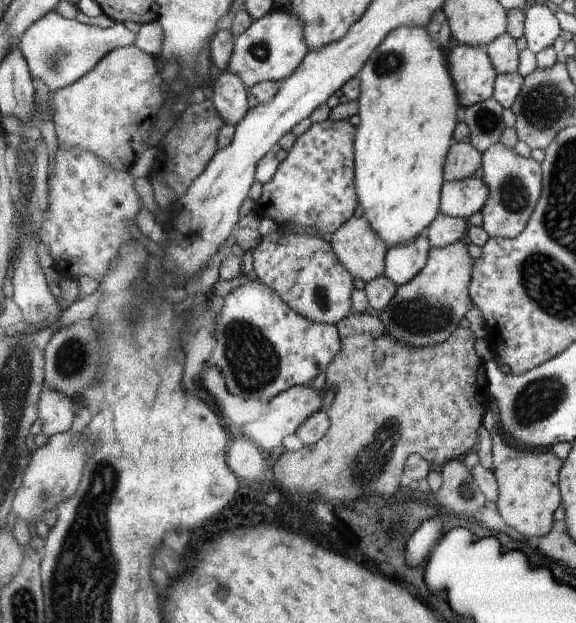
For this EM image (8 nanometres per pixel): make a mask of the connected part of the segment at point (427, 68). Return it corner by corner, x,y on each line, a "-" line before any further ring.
402,26
386,36
357,75
361,83
357,100
361,122
354,142
353,184
363,216
388,250
410,244
426,231
440,212
444,164
462,112
456,101
453,79
448,73
446,55
447,50
432,43
425,28

